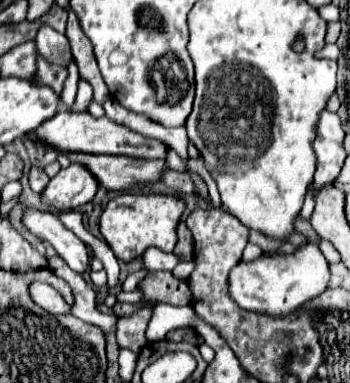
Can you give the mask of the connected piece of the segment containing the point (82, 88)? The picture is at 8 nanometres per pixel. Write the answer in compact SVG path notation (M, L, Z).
M83 79L79 81L79 91L77 91L77 97L75 97L75 103L73 103L73 107L71 107L71 111L75 111L75 113L85 113L87 109L89 109L89 103L91 103L91 93L93 93L93 89L87 85L87 83L83 83Z

